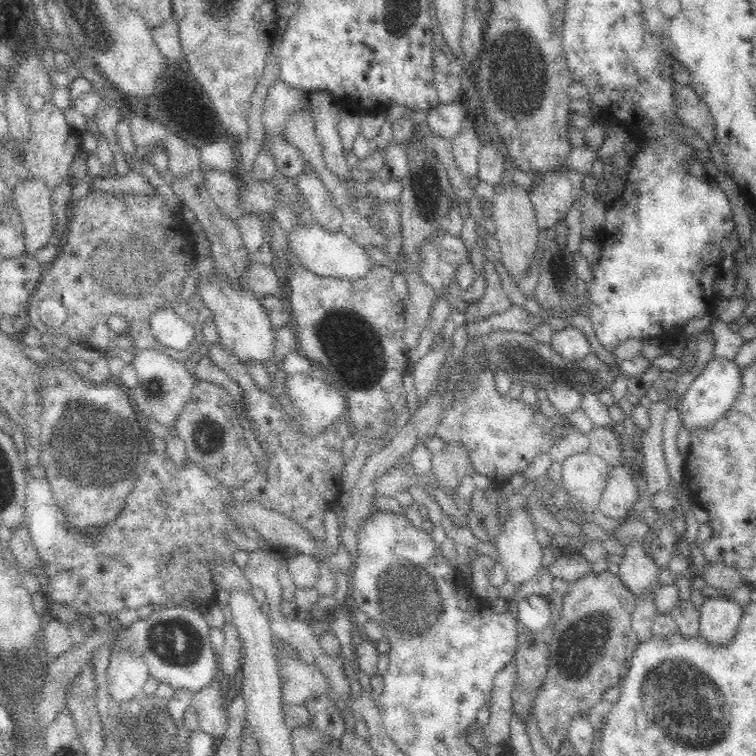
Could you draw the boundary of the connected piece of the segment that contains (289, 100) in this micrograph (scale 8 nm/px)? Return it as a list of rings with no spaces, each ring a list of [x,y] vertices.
[[[280,77],[267,86],[261,114],[265,136],[281,134],[290,112],[304,108],[307,92],[286,84]]]

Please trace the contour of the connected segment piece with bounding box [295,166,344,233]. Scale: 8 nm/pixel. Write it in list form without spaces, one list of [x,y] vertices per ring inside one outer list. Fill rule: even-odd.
[[[310,166],[309,173],[300,175],[295,180],[307,202],[308,215],[324,231],[340,233],[344,222],[342,211],[334,204],[333,196],[326,191],[320,177],[314,172]]]

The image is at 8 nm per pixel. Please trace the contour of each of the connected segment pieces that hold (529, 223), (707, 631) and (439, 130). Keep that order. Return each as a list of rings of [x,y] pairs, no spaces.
[[[502,183],[494,186],[494,194],[491,198],[493,210],[493,222],[495,224],[495,238],[500,246],[501,261],[507,272],[520,280],[524,272],[528,270],[530,262],[534,261],[536,244],[538,244],[538,227],[535,210],[530,193],[518,183]]]
[[[708,591],[699,610],[699,634],[716,646],[726,644],[736,634],[743,618],[743,606],[733,598],[720,598]]]
[[[461,98],[447,105],[439,104],[427,113],[427,123],[432,132],[450,139],[464,122],[469,122],[468,110],[461,103]]]

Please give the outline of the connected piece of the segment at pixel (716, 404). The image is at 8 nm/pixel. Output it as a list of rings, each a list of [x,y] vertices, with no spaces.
[[[710,359],[708,361],[705,371],[692,382],[683,398],[676,404],[681,415],[681,422],[686,424],[690,432],[698,426],[714,422],[716,418],[724,417],[724,412],[734,402],[736,393],[740,389],[740,372],[739,366],[736,366],[732,360]]]

